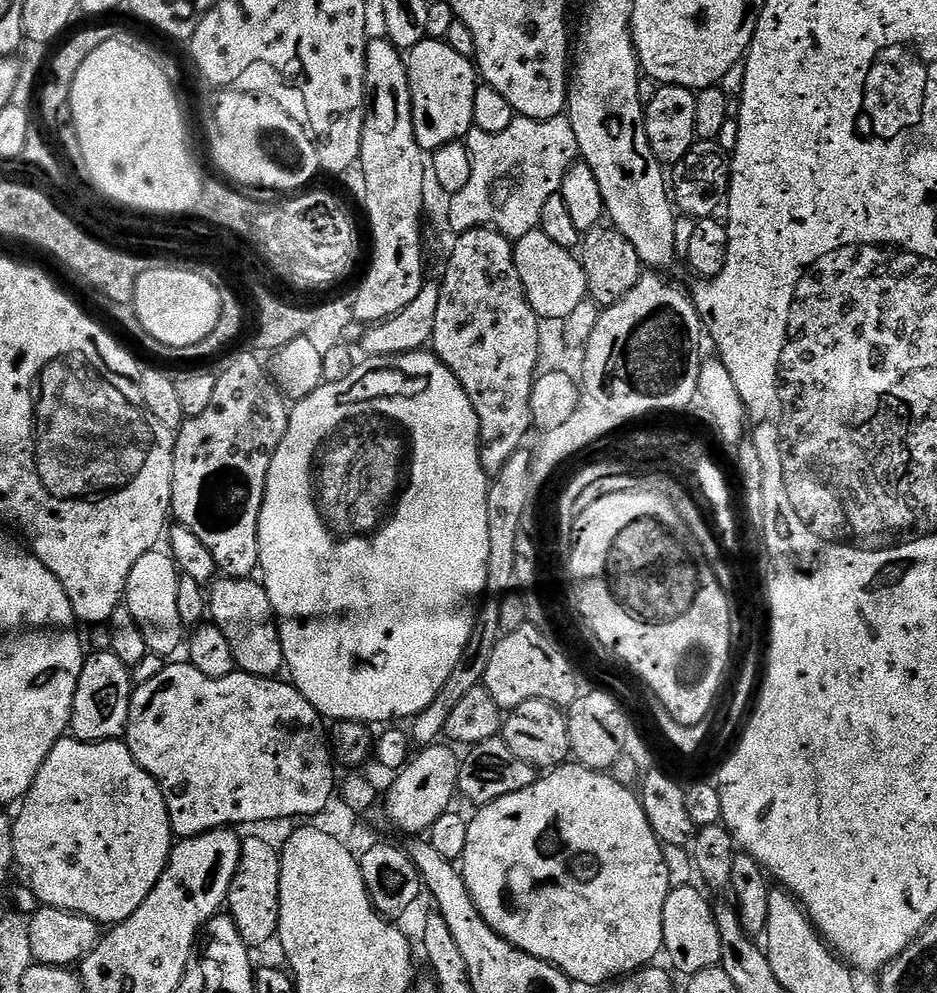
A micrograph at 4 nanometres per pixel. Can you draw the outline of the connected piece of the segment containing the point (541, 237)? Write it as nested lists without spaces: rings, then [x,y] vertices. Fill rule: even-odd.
[[[539,230],[526,234],[514,244],[514,266],[524,287],[526,298],[541,321],[566,320],[582,301],[589,299],[583,263],[575,251],[558,246]]]

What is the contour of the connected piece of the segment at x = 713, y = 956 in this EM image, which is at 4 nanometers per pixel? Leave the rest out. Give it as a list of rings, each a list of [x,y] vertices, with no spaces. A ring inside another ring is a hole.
[[[696,886],[673,888],[666,898],[666,906],[662,910],[662,934],[664,935],[663,951],[668,952],[668,960],[680,972],[685,972],[685,977],[696,976],[702,970],[717,967],[722,954],[722,942],[718,938],[718,926],[714,922],[712,913],[713,905],[696,889]]]

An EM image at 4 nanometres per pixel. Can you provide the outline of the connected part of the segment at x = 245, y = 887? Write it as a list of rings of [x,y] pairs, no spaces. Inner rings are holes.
[[[244,836],[240,842],[240,861],[234,882],[228,891],[227,915],[238,926],[249,949],[257,950],[263,944],[277,939],[280,930],[280,879],[282,866],[277,845],[260,836]]]

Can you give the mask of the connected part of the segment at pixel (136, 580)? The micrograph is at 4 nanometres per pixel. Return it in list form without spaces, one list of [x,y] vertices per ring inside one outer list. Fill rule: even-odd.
[[[153,550],[142,554],[138,562],[134,562],[134,570],[130,570],[130,578],[124,587],[123,599],[134,614],[134,622],[138,622],[138,630],[142,630],[142,638],[146,638],[146,646],[150,652],[165,658],[172,658],[176,651],[181,651],[186,640],[186,629],[182,618],[178,618],[178,582],[181,573],[175,560],[167,551]]]

